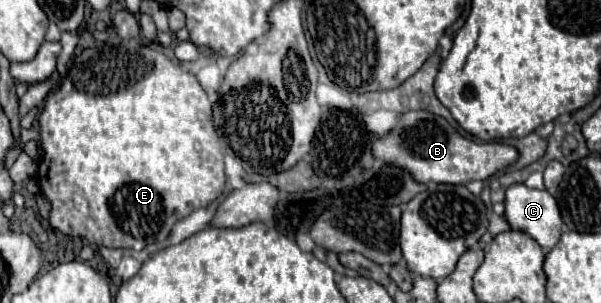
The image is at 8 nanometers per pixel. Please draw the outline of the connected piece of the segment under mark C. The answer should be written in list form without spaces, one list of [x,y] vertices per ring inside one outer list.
[[[514,184],[506,190],[506,220],[510,228],[530,234],[544,250],[552,250],[562,234],[562,216],[554,196],[546,190],[534,190],[526,184]]]

